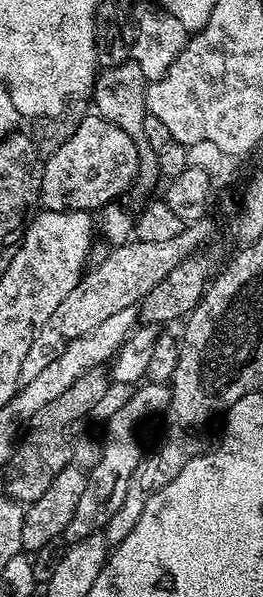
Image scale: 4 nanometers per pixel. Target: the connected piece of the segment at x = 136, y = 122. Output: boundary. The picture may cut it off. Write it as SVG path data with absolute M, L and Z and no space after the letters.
M133 61L115 62L107 69L99 70L92 90L92 100L94 99L93 110L102 119L112 121L112 125L116 125L116 129L124 129L124 133L128 133L128 137L134 139L134 144L138 150L138 172L132 184L133 194L149 196L154 186L160 182L160 174L158 170L158 154L159 152L152 149L152 145L148 145L148 141L144 137L144 121L147 117L146 110L146 85L148 80L144 77L144 73L140 73L140 65L136 65Z

